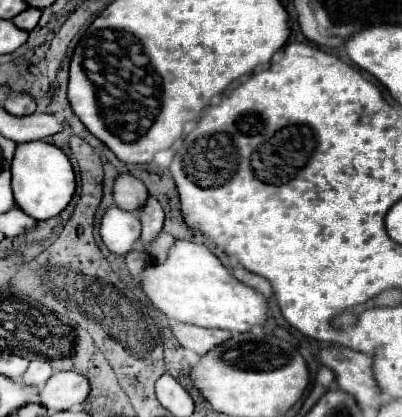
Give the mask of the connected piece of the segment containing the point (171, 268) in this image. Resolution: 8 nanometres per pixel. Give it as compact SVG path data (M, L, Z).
M176 240L162 264L146 266L140 276L140 288L168 318L204 328L248 332L250 326L262 324L268 314L262 294L238 282L206 246L188 240Z

